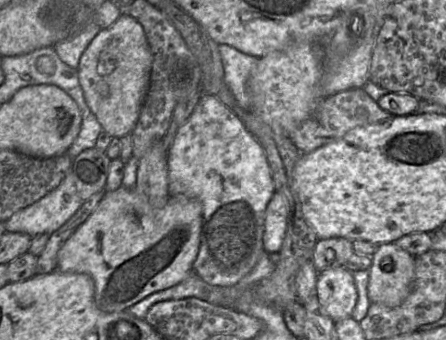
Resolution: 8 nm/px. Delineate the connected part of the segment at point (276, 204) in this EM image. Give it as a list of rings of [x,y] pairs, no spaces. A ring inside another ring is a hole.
[[[275,191],[264,220],[263,247],[267,253],[279,253],[287,230],[287,217],[287,202],[280,192]]]

